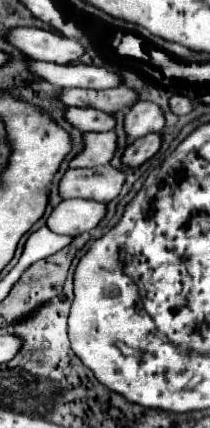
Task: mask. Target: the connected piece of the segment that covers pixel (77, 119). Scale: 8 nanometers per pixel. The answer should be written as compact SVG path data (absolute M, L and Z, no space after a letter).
M68 108L66 118L84 132L106 132L106 130L114 130L116 126L112 114L94 108Z

